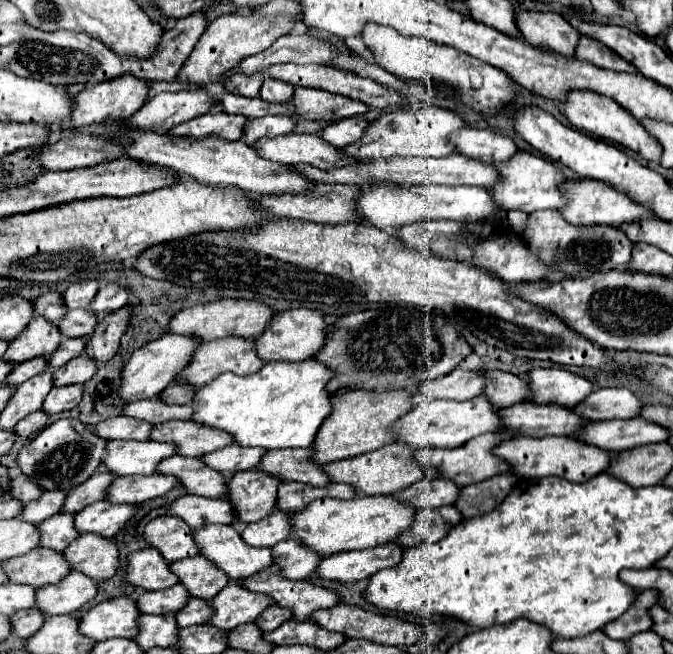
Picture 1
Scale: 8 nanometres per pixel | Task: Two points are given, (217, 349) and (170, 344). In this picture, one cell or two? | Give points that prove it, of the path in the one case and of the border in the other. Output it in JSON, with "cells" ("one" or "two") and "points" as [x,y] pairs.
{"cells":"two","points":[[176,382],[180,372],[192,362],[193,355],[196,353],[201,341]]}

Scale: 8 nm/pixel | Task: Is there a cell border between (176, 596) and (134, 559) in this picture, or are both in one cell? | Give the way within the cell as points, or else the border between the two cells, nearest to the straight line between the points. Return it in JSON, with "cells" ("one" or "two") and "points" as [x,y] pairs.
{"cells":"two","points":[[138,590],[166,590],[166,588],[175,586],[178,582]]}

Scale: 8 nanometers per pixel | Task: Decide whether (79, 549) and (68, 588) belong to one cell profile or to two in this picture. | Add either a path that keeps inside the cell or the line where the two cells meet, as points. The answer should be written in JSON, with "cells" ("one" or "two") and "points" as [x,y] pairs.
{"cells":"two","points":[[71,569],[74,569],[75,571],[77,571],[77,573],[85,574],[85,577],[93,578],[94,580],[97,580],[101,583]]}

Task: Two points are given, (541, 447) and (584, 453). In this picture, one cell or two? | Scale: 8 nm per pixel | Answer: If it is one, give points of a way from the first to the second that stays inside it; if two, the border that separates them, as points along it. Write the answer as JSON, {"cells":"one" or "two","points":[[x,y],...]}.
{"cells":"one","points":[[563,453]]}

